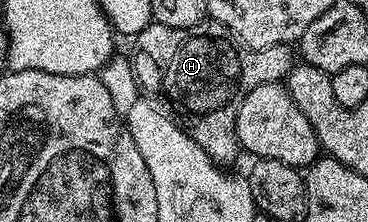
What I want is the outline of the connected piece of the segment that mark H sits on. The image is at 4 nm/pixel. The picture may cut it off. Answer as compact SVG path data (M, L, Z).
M152 21L139 35L133 36L132 43L135 47L132 66L139 88L150 87L149 94L158 95L154 96L157 102L181 131L188 133L188 137L192 137L192 141L196 141L196 145L200 145L200 149L208 153L211 161L219 165L230 165L226 163L240 155L236 137L236 113L240 105L244 105L244 97L248 97L248 93L252 93L256 85L285 80L296 66L295 52L289 46L272 45L257 49L243 47L236 42L227 27L213 21L203 21L188 29L172 29L168 25Z

